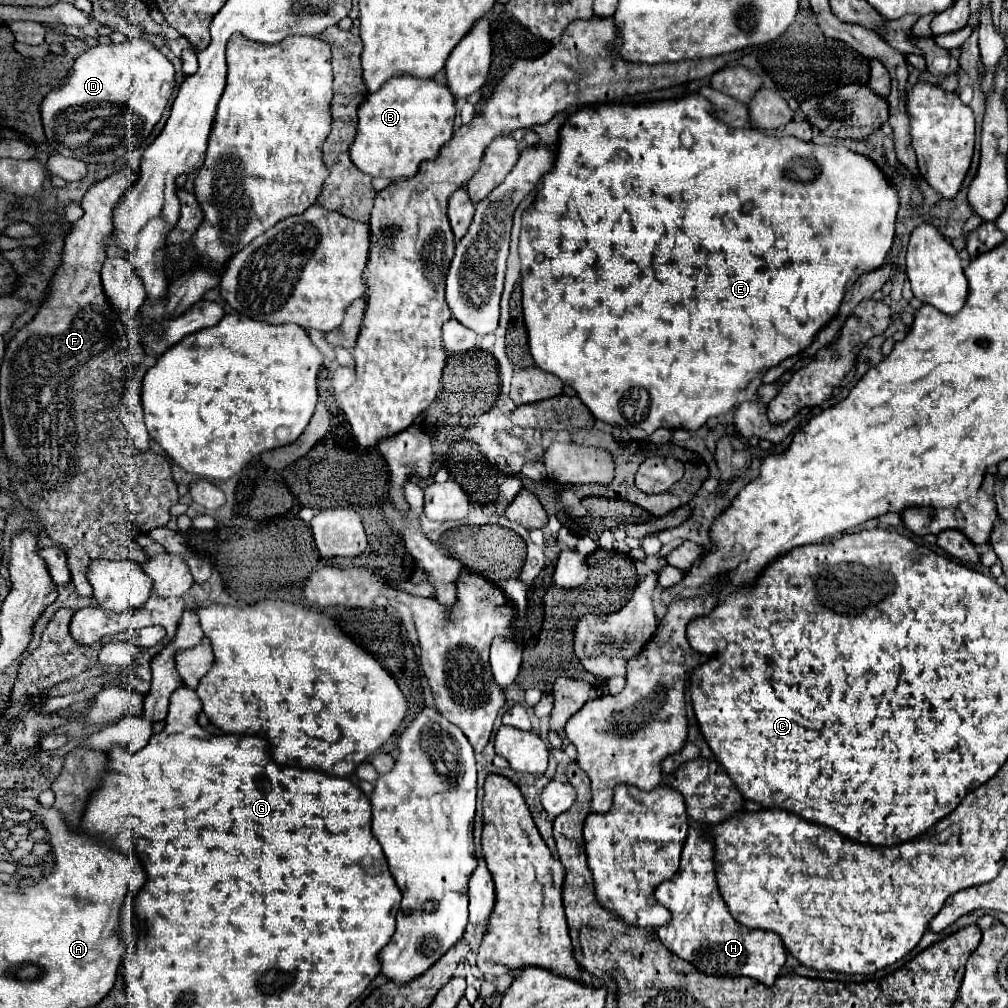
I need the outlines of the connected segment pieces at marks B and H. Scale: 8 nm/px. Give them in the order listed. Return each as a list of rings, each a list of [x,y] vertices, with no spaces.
[[[403,74],[387,80],[375,94],[359,106],[357,138],[351,146],[353,164],[373,178],[407,178],[415,176],[419,164],[439,154],[439,148],[451,140],[455,120],[455,96],[435,78],[419,80]]]
[[[699,830],[699,838],[687,836],[679,872],[655,890],[657,900],[673,914],[669,924],[657,928],[657,936],[673,954],[693,964],[699,972],[713,976],[749,976],[765,986],[773,986],[785,964],[787,950],[775,932],[747,928],[731,916],[717,886],[713,856],[715,844],[707,830]]]

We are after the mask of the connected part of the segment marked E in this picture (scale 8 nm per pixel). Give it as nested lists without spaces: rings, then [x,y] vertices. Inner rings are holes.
[[[687,96],[683,100],[665,100],[665,102],[653,102],[653,104],[613,104],[613,106],[599,106],[599,108],[585,108],[579,110],[575,114],[571,114],[563,128],[559,130],[559,146],[557,146],[557,162],[555,168],[543,178],[541,190],[535,196],[535,202],[523,212],[523,228],[521,228],[521,238],[519,238],[519,258],[521,258],[521,288],[523,288],[523,316],[525,316],[525,328],[529,334],[529,350],[531,356],[535,360],[535,364],[549,372],[555,374],[559,380],[563,380],[563,384],[571,386],[577,396],[581,398],[581,402],[591,410],[591,414],[597,420],[603,420],[605,424],[611,426],[641,426],[647,434],[653,434],[659,428],[685,428],[685,430],[697,430],[701,428],[707,418],[711,416],[721,416],[725,412],[729,412],[733,406],[743,404],[745,402],[745,388],[751,382],[759,382],[759,378],[771,368],[777,366],[779,362],[783,362],[789,356],[795,356],[799,352],[803,352],[815,338],[815,332],[827,324],[839,310],[839,304],[845,296],[847,286],[851,286],[861,274],[873,272],[875,268],[879,268],[885,262],[885,256],[893,244],[893,236],[895,236],[895,220],[897,220],[897,210],[899,210],[899,202],[897,202],[897,188],[893,188],[883,172],[865,156],[855,154],[851,150],[847,150],[845,146],[815,146],[811,142],[803,142],[797,138],[773,138],[773,136],[765,136],[759,130],[735,130],[729,124],[725,124],[723,120],[719,120],[713,114],[713,108],[709,106],[709,100],[703,96]],[[751,202],[751,210],[743,212],[743,206]]]

